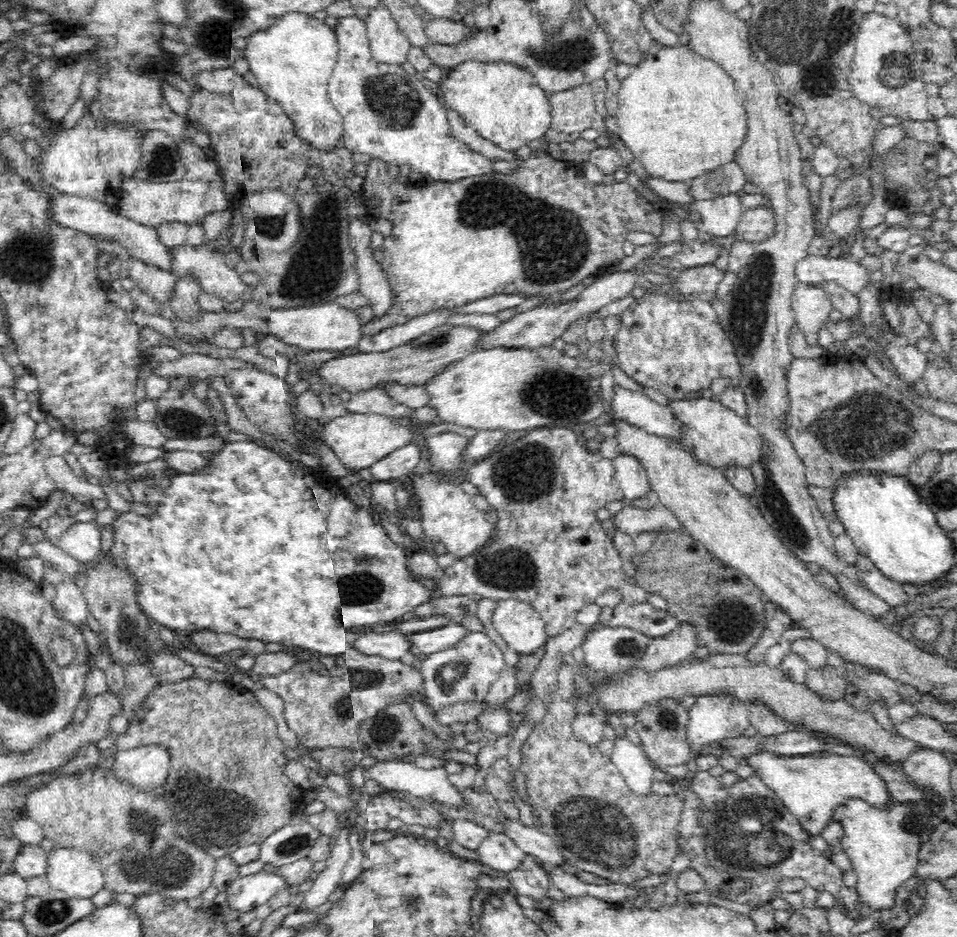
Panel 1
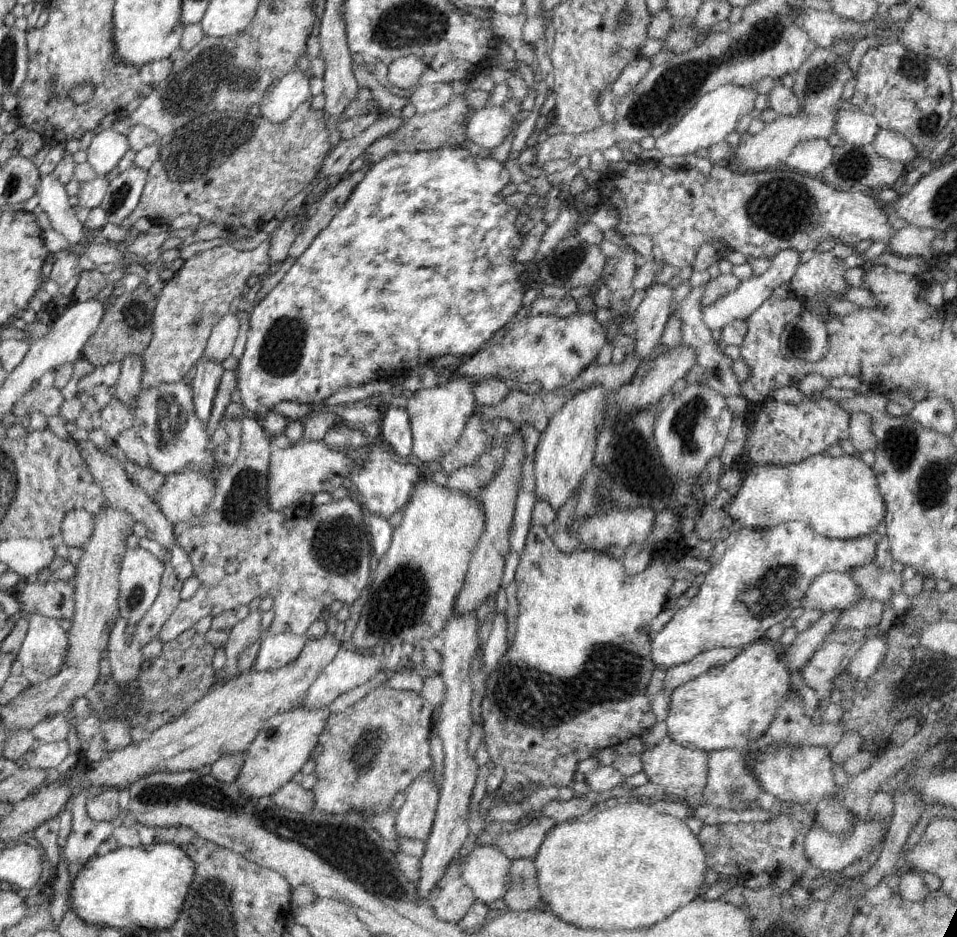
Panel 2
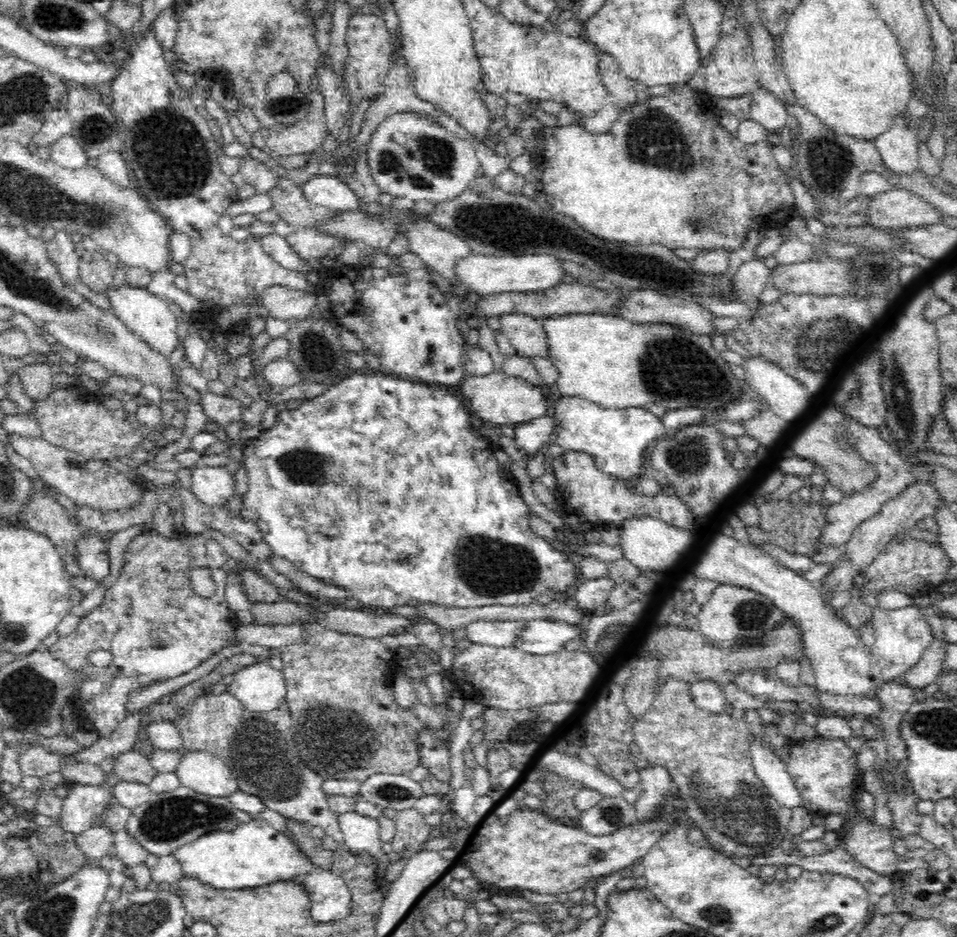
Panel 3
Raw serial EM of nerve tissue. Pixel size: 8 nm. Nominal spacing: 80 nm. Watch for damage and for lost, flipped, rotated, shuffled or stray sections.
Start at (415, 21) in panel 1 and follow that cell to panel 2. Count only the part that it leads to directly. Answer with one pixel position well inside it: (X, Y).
(865, 612)

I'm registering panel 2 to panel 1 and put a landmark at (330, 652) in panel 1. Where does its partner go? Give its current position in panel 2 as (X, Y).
(259, 306)

